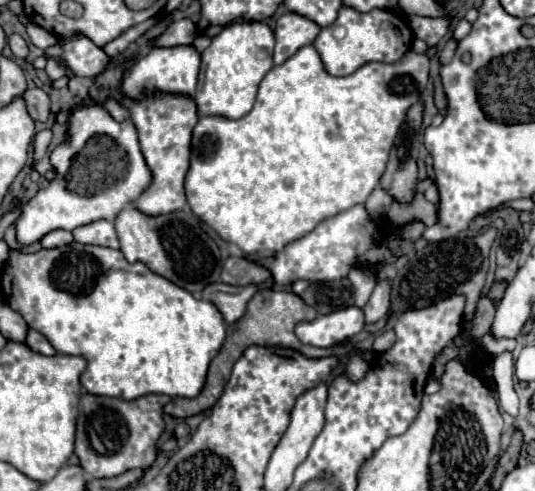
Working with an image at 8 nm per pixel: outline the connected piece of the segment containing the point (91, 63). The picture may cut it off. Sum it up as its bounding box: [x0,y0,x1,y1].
[56,33,110,77]

